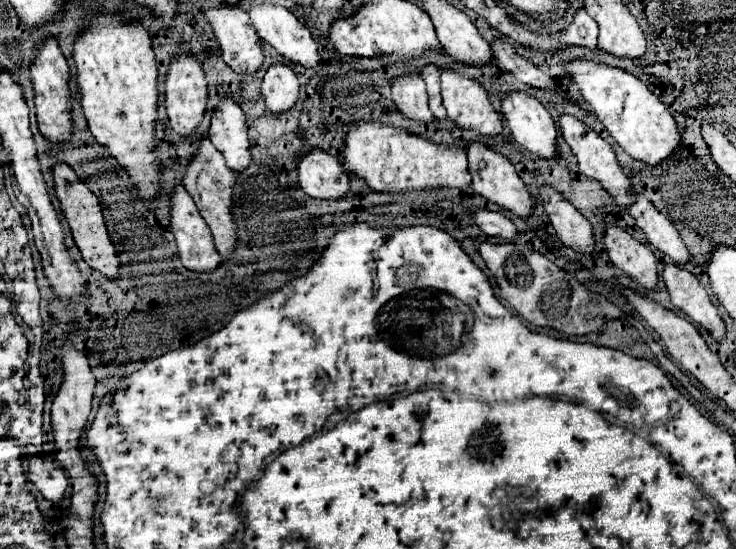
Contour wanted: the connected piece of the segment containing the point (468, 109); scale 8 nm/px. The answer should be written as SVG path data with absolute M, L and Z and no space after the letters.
M442 67L440 69L440 85L442 85L442 101L448 111L448 117L456 121L458 127L470 127L482 135L498 135L502 131L502 119L500 113L494 109L494 105L488 99L486 89L480 81L470 79L456 69Z

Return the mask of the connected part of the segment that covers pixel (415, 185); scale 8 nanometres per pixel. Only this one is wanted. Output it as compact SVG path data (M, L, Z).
M360 119L344 123L344 169L360 175L374 191L408 191L432 187L468 189L470 173L466 151L462 147L446 147L430 139L392 127L378 119Z

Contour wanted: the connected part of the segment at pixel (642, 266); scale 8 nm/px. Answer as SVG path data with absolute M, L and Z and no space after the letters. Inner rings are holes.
M606 225L604 247L610 261L626 275L636 279L646 289L654 289L658 281L656 257L652 249L638 241L628 229L618 225Z

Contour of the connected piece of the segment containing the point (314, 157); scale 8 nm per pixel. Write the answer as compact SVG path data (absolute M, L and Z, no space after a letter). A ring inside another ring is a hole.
M318 147L298 157L298 181L306 195L316 199L338 199L348 193L350 177L338 159Z

